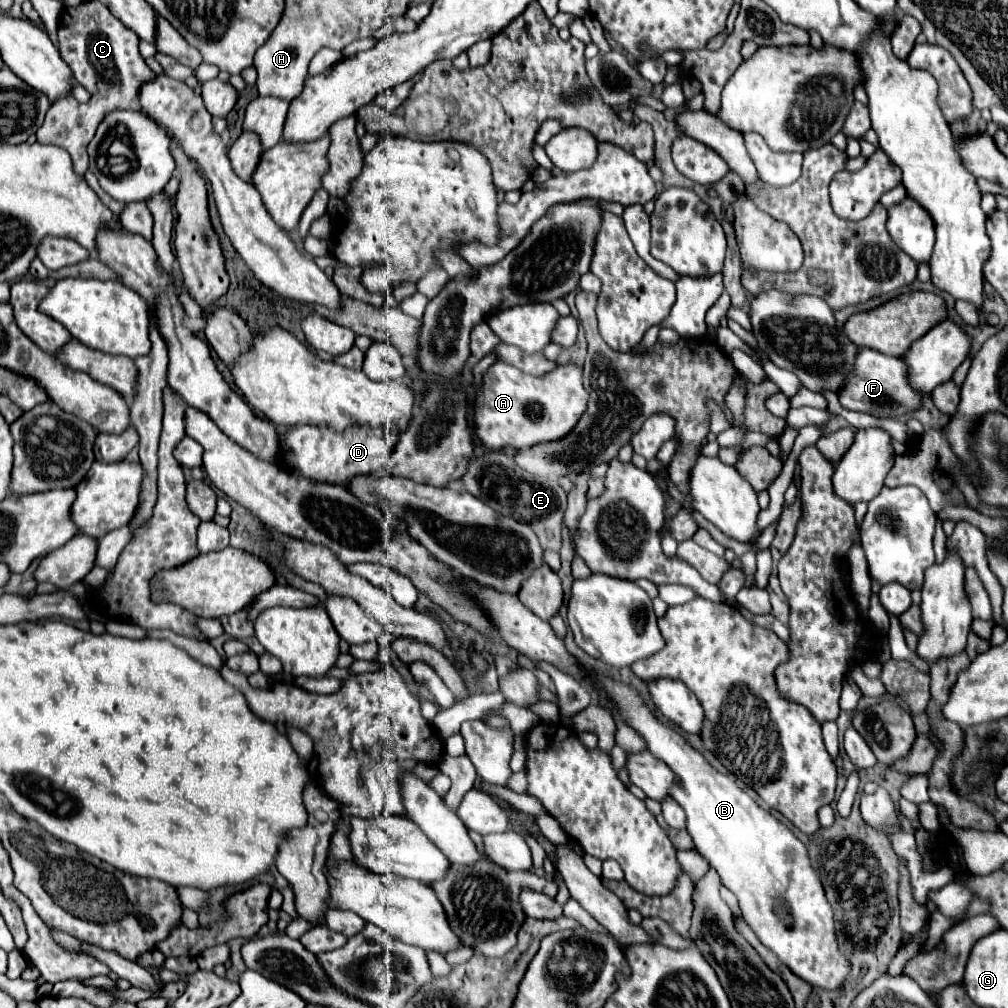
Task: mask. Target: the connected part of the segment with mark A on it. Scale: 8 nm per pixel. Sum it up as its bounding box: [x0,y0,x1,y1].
[476,363,590,449]

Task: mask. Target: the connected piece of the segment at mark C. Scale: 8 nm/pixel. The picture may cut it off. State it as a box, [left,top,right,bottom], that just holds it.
[36,1,156,175]

